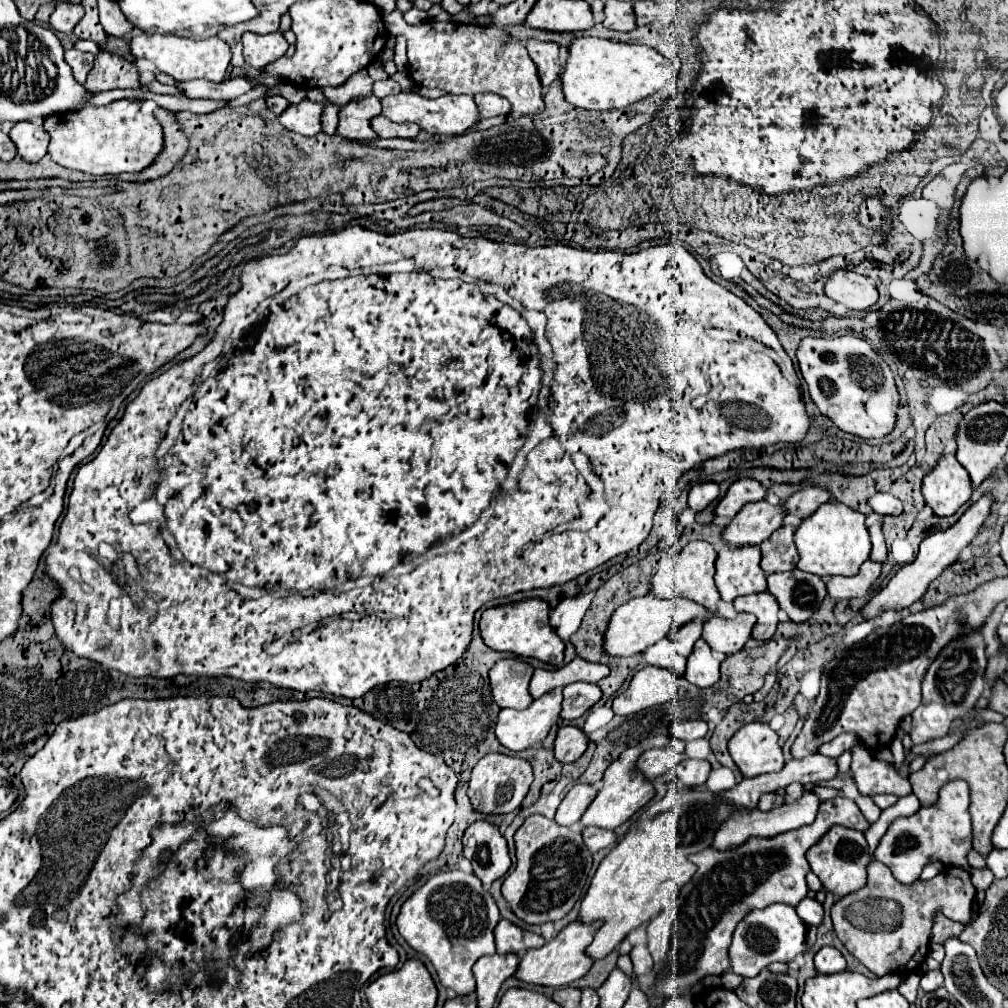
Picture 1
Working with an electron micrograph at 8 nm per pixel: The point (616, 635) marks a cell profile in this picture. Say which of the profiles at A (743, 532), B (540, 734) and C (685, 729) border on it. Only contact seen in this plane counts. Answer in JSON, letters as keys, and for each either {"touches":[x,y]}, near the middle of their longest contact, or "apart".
{"A":"apart","B":"apart","C":"apart"}

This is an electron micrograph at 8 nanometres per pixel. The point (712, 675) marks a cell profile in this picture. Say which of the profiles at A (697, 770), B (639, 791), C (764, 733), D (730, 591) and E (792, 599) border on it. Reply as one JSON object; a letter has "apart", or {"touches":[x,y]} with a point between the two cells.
{"A":"apart","B":"apart","C":"apart","D":"apart","E":"apart"}

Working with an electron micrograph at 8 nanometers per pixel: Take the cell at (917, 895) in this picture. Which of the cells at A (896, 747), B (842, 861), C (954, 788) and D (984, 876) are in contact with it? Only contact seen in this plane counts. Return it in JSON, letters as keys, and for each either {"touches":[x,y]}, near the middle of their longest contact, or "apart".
{"A":"apart","B":{"touches":[862,886]},"C":{"touches":[892,872]},"D":{"touches":[971,881]}}

